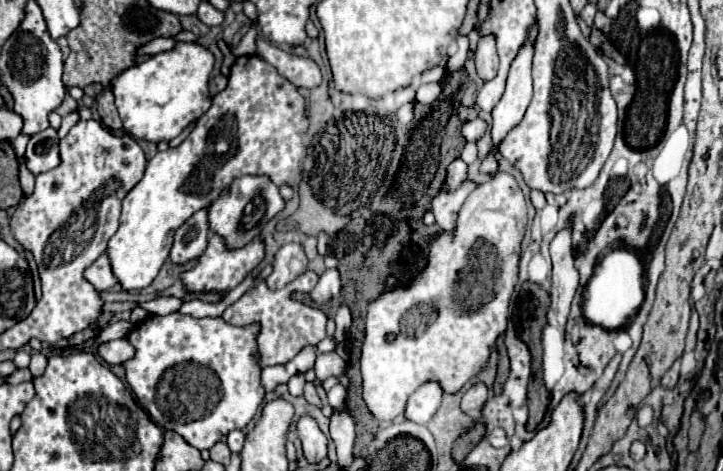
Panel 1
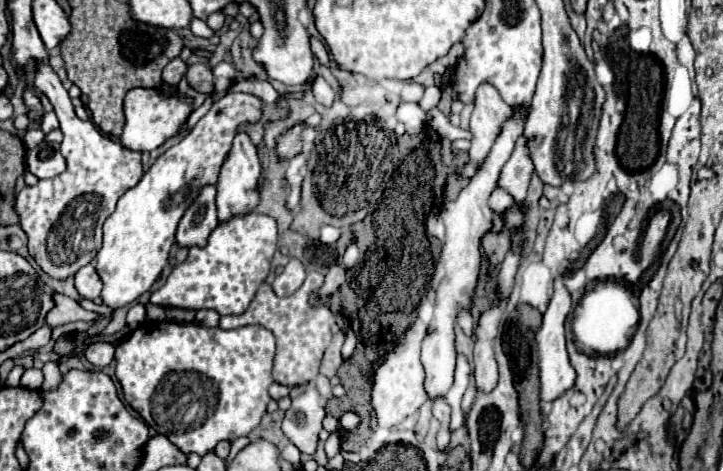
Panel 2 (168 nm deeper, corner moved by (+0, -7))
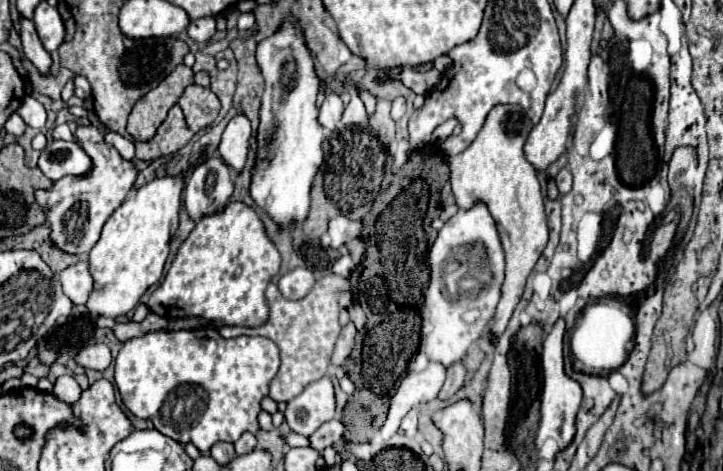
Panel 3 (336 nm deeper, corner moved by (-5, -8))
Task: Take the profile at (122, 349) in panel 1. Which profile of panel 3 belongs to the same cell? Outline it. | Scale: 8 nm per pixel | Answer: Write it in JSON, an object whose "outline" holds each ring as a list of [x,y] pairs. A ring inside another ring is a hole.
{"outline":[[[98,343],[98,345],[88,345],[84,347],[78,355],[76,355],[76,361],[82,365],[82,367],[90,367],[90,369],[96,369],[96,371],[104,371],[112,357],[110,357],[110,349],[108,345],[104,343]]]}

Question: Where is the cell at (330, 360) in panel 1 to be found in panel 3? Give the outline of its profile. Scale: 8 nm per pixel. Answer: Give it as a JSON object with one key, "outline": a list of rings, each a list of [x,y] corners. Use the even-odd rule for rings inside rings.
{"outline":[[[348,323],[346,327],[342,327],[342,333],[338,337],[338,343],[336,343],[336,349],[334,349],[334,355],[332,355],[334,367],[340,367],[348,359],[352,347],[354,347],[354,337],[356,337],[354,323]]]}

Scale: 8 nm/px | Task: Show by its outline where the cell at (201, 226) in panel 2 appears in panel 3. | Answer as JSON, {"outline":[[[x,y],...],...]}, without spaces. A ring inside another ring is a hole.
{"outline":[[[208,157],[194,169],[186,183],[184,205],[192,221],[218,213],[228,205],[234,193],[234,181],[230,181],[230,167],[220,157]]]}

